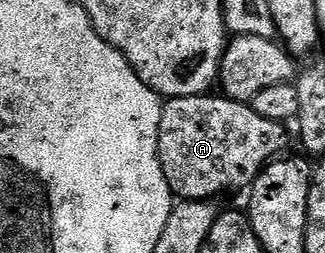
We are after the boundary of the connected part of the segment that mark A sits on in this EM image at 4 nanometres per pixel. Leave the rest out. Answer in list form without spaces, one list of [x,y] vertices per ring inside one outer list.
[[[210,93],[194,94],[188,98],[169,98],[164,101],[159,125],[159,159],[167,171],[172,195],[188,202],[218,199],[218,194],[230,190],[246,191],[269,163],[284,153],[287,146],[287,126],[277,120],[259,115],[251,104],[235,102],[226,96],[211,98]]]

